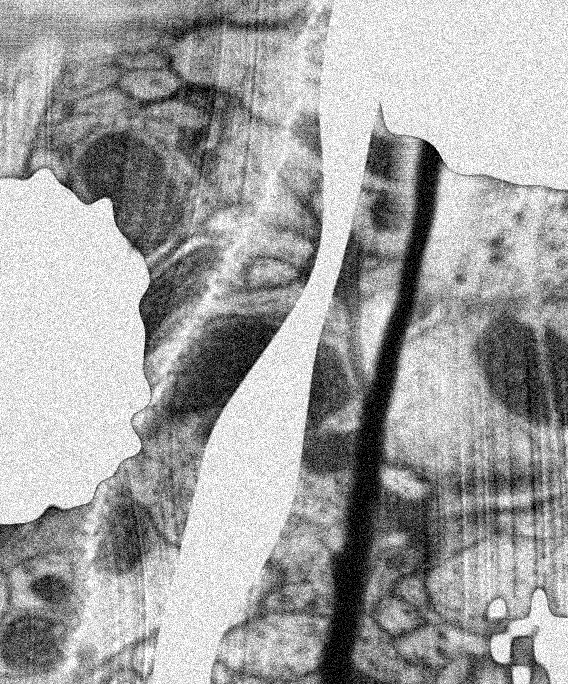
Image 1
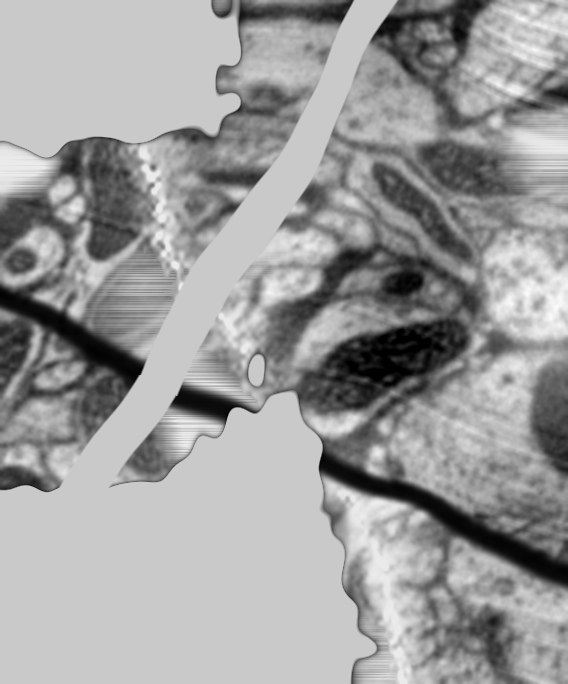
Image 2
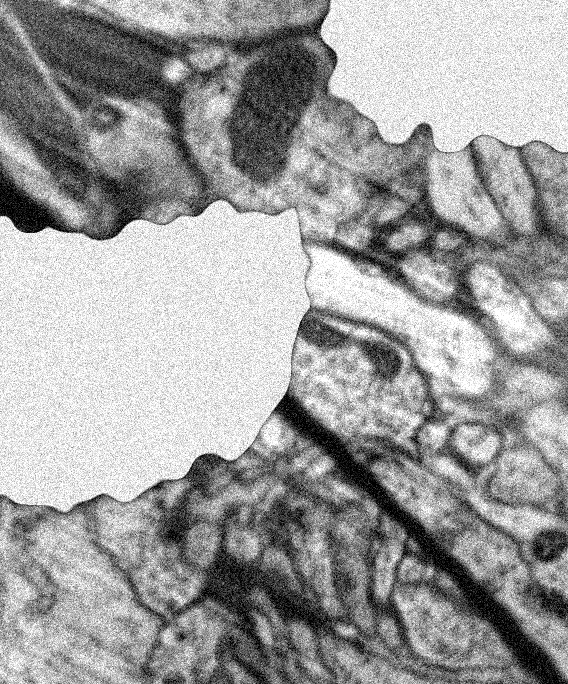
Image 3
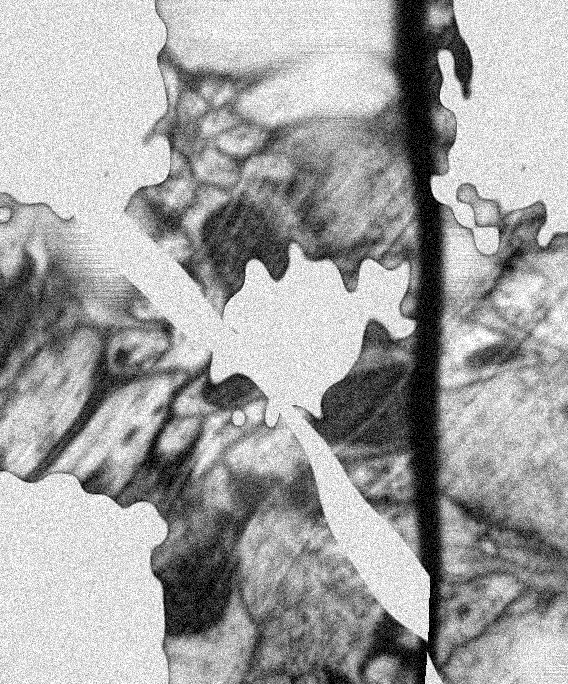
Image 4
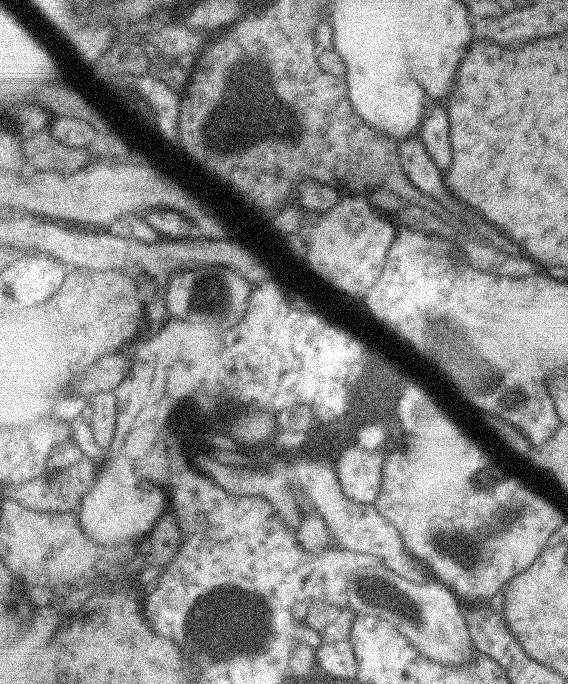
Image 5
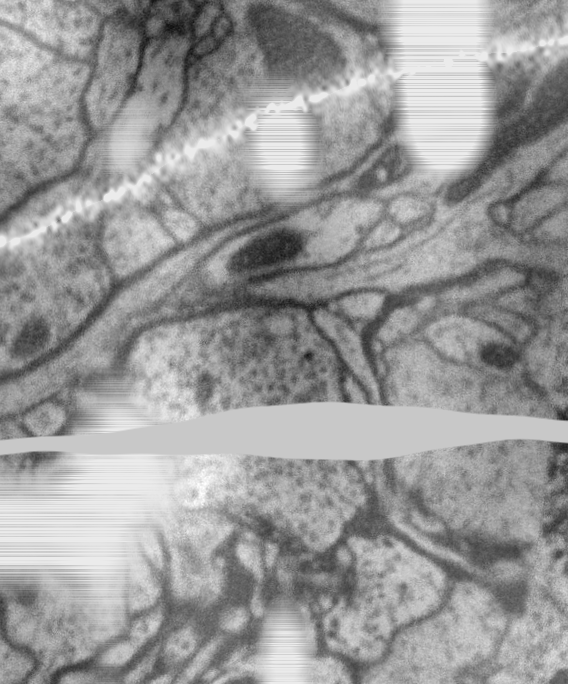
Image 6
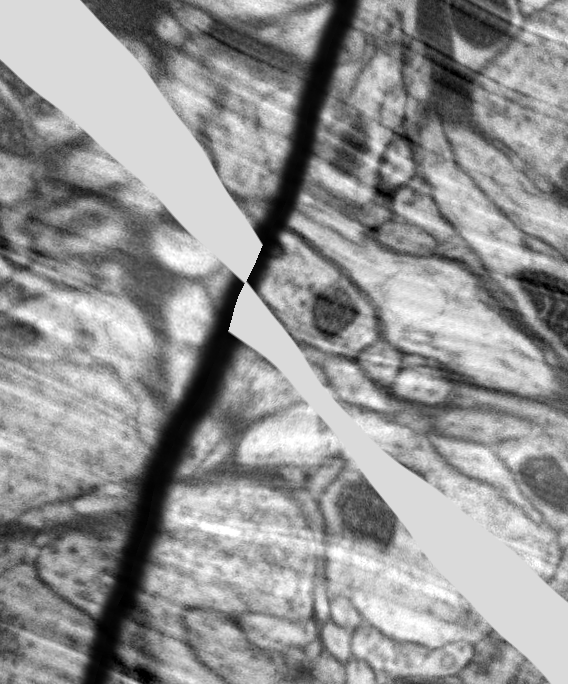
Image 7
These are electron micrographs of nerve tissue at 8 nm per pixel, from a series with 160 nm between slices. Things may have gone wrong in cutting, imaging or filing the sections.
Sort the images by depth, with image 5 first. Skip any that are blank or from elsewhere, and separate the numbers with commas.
5, 6, 3, 7, 4, 1, 2

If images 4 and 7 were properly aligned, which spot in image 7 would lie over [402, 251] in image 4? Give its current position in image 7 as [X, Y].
[248, 198]

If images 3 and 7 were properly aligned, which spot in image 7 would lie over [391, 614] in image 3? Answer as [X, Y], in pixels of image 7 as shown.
[322, 624]

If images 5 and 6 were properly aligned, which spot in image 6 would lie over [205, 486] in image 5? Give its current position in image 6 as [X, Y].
[305, 565]

